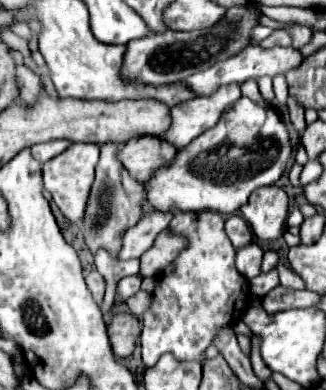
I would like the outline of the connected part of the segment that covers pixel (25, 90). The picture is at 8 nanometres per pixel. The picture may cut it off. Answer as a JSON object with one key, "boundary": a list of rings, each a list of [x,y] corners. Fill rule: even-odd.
{"boundary":[[[20,66],[18,68],[18,88],[20,88],[20,98],[18,100],[32,104],[40,96],[40,88],[42,88],[40,78],[34,72],[30,72],[26,66]]]}

